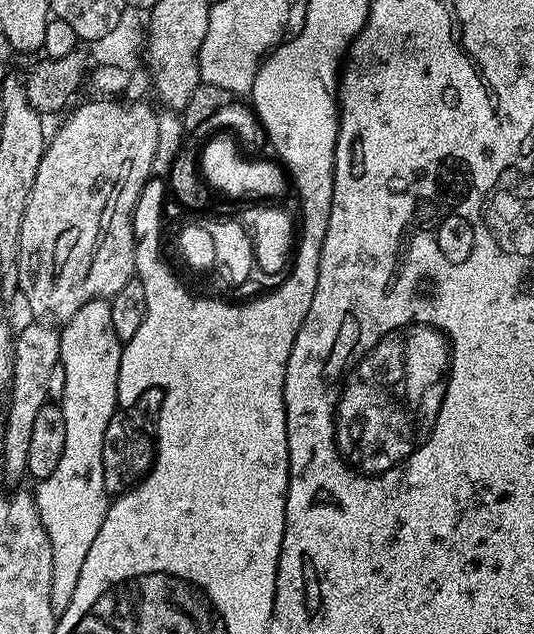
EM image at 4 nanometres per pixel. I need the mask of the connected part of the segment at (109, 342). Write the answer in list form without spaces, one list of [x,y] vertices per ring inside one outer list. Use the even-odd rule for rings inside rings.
[[[105,299],[88,301],[70,319],[65,320],[60,331],[60,366],[64,369],[64,397],[60,401],[64,413],[64,454],[56,465],[52,477],[41,480],[37,484],[36,502],[42,518],[44,529],[52,541],[54,550],[54,580],[52,581],[52,605],[55,612],[61,613],[70,603],[72,593],[76,589],[76,581],[80,577],[80,569],[84,565],[84,557],[96,537],[100,533],[100,525],[106,516],[108,496],[104,485],[104,429],[108,429],[108,421],[119,410],[118,406],[118,374],[120,373],[120,357],[124,344],[116,337],[116,329],[112,329],[112,313],[109,302]]]

